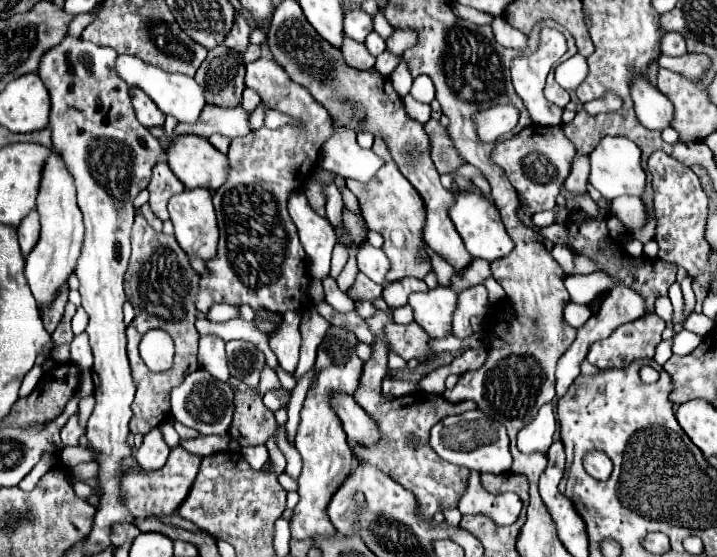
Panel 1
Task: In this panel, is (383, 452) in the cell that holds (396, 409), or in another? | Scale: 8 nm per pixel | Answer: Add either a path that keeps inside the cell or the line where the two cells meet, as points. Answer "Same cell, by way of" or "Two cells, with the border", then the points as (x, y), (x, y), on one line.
Same cell, by way of (387, 431)

